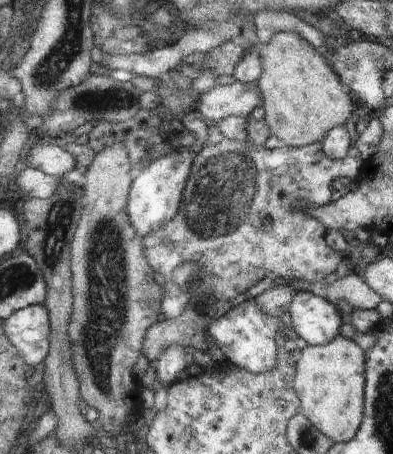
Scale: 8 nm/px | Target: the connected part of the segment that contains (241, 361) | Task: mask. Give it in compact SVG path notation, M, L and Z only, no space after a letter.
M252 301L242 303L210 323L205 333L206 353L213 355L218 364L233 364L254 374L267 373L277 363L275 336L281 329L279 319L267 315L263 309L259 309L259 305Z

